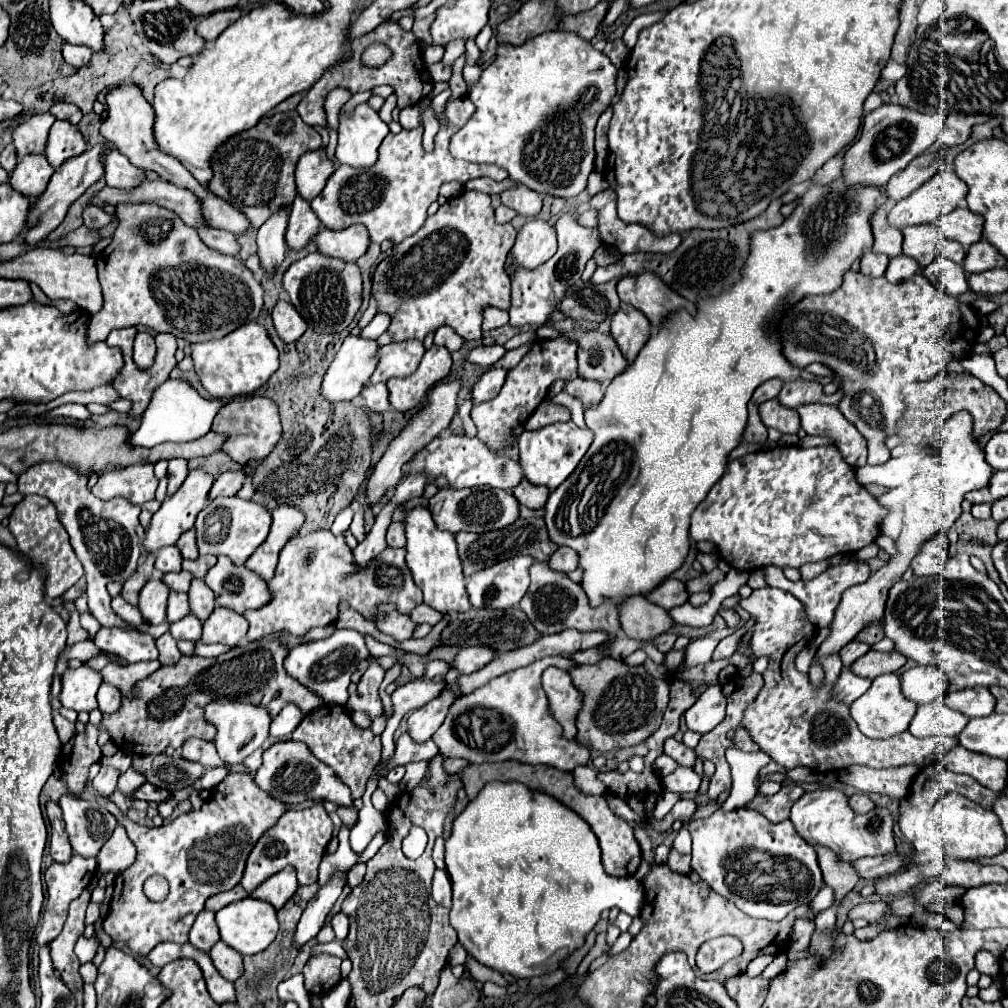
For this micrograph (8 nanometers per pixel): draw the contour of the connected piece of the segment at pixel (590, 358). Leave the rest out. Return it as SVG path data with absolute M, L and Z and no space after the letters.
M574 330L562 336L578 344L578 374L582 378L608 384L628 366L628 360L622 356L618 344L610 334L598 330Z

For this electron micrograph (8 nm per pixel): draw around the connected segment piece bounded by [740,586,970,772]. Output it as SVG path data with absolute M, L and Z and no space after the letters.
M766 586L754 590L750 598L740 600L740 606L758 620L750 638L750 650L754 656L766 656L770 660L766 672L762 674L764 686L756 700L748 704L742 726L750 732L760 750L766 752L776 764L786 770L808 766L820 772L840 772L854 764L870 768L894 768L904 764L922 766L926 756L944 754L956 746L956 738L948 736L958 736L970 718L948 708L942 698L930 704L917 704L916 716L908 728L910 732L902 732L886 740L872 740L864 736L852 720L848 704L832 698L832 688L842 672L838 654L818 658L818 664L824 670L822 686L814 686L808 674L794 668L794 656L798 656L816 632L816 626L808 620L802 602L790 596L790 592Z

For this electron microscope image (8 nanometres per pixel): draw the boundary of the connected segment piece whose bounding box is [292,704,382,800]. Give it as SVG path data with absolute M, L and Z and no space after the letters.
M322 704L320 708L306 714L300 726L292 732L292 740L304 742L310 752L324 764L328 764L334 774L350 788L352 798L362 798L366 790L366 782L372 776L374 768L380 762L380 736L374 736L370 728L358 728L344 706L340 704Z

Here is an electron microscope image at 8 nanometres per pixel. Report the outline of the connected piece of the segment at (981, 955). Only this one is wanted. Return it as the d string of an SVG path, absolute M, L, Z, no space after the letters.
M978 952L976 956L976 970L980 974L986 974L990 978L996 978L1000 974L1000 968L998 968L998 958L992 956L990 952Z

